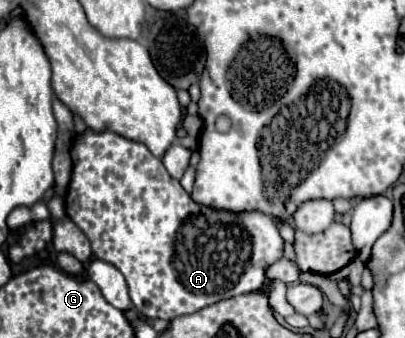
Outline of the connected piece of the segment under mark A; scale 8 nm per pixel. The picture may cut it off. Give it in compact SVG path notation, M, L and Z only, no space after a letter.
M86 129L82 135L76 135L72 147L70 147L70 157L72 157L72 177L70 177L70 185L68 185L68 193L64 199L64 207L66 207L66 215L84 231L84 235L90 239L92 243L92 253L96 259L106 261L110 265L114 265L126 279L128 287L130 287L130 299L134 303L134 309L146 317L146 319L164 319L164 321L172 321L174 317L180 315L190 315L196 313L220 299L228 299L234 295L242 295L242 293L252 293L258 291L264 285L264 271L270 263L278 261L282 257L282 247L284 247L284 239L278 233L276 221L272 217L268 217L266 213L260 211L244 211L244 213L232 213L232 211L220 211L220 209L212 209L206 205L200 205L196 201L192 201L192 197L182 189L178 179L168 177L168 171L164 169L164 163L154 157L146 145L130 141L120 137L118 133L112 131L102 131L96 133L92 129Z

